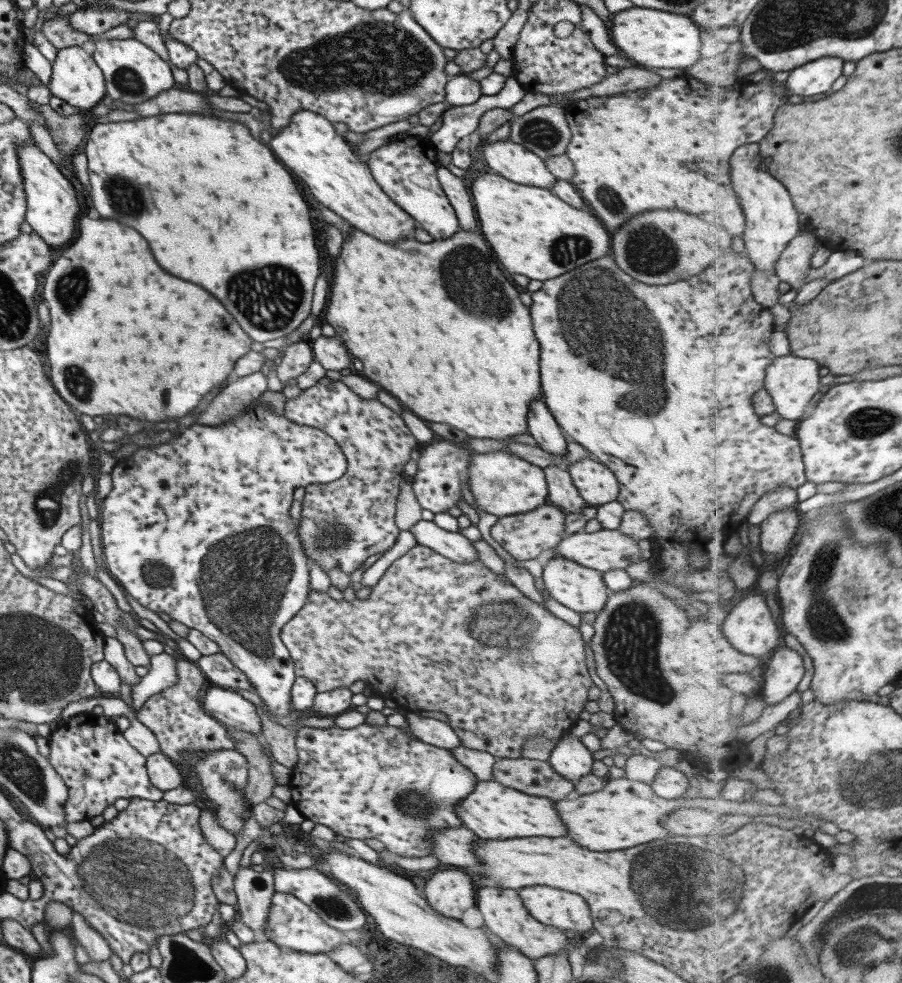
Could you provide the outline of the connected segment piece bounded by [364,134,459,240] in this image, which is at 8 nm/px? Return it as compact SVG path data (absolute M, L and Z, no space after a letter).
M398 134L387 140L384 145L366 155L365 163L373 180L382 191L397 205L415 218L419 226L429 232L435 240L449 238L457 232L457 220L448 198L441 190L435 172L438 159L429 137L420 138L412 135Z

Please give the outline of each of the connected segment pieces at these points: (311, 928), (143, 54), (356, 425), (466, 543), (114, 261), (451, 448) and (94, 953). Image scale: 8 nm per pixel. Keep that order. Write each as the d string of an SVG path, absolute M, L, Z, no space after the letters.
M274 892L270 898L264 935L277 946L302 953L326 953L337 945L345 946L347 937L323 922L316 912L291 894Z
M131 37L97 40L94 45L92 58L104 78L105 96L113 102L134 107L145 100L151 100L160 92L171 89L171 86L175 84L170 65L161 60L160 56L157 56L145 44Z
M328 377L320 378L314 385L311 385L309 388L301 390L301 393L297 397L287 399L285 401L285 406L283 409L282 415L291 422L307 425L313 428L318 428L331 436L331 438L336 441L339 445L339 448L342 450L344 457L346 458L346 467L347 470L333 482L327 484L308 484L304 487L303 500L299 504L301 507L301 517L297 521L297 538L299 538L299 544L301 544L301 550L303 550L303 556L307 559L308 563L317 563L327 574L328 569L332 566L336 566L343 571L343 574L351 574L355 568L361 566L361 564L375 554L383 554L397 540L397 535L399 534L399 529L395 527L394 524L394 515L395 515L395 501L397 500L397 495L399 492L399 482L401 482L401 475L403 471L403 465L410 459L409 454L411 450L415 448L416 440L411 435L407 426L401 420L401 417L395 412L391 411L389 408L385 407L377 399L364 399L360 396L357 396L350 388L347 388L346 384L341 383L341 381L332 380Z
M419 520L409 528L414 536L415 544L429 548L440 556L457 563L479 562L477 554L471 546L471 541L461 536L457 531L449 532L438 528L433 522Z
M82 217L77 222L77 238L72 241L73 244L67 246L65 250L61 250L59 256L54 253L55 248L50 247L54 260L45 275L41 299L47 310L49 310L50 319L46 341L50 381L57 394L77 416L87 414L91 417L115 418L123 415L137 418L137 420L145 420L145 422L161 422L161 420L167 420L167 418L171 419L171 416L185 416L189 410L193 410L199 404L203 394L207 394L211 388L219 386L226 378L233 378L231 376L234 367L233 362L242 357L243 353L249 351L249 345L253 340L237 326L237 322L225 312L225 308L211 294L207 294L203 288L199 288L195 284L189 284L185 280L179 280L175 276L169 276L167 272L163 272L155 264L155 260L153 260L153 256L147 248L147 242L135 230L123 226L115 220Z
M434 439L421 448L416 473L411 477L414 497L421 508L433 513L443 513L453 508L461 498L461 488L468 487L468 460L473 453L466 445L456 445L450 441Z
M72 910L71 925L68 929L75 939L87 952L89 961L99 962L111 956L111 949L105 939L85 922L81 914Z

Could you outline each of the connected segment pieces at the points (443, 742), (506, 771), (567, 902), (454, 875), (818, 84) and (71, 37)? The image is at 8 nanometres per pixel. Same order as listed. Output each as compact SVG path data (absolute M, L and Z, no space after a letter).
M403 711L403 715L410 734L417 740L437 748L452 749L460 745L457 735L441 717L408 711Z
M497 758L491 776L505 788L549 800L559 801L574 790L574 782L557 774L547 761Z
M543 885L523 887L517 890L527 912L540 923L563 932L574 930L577 933L592 928L586 902L575 893L561 891Z
M457 870L435 872L423 886L421 895L441 916L460 920L466 908L474 906L476 888L467 874Z
M825 57L791 71L785 86L797 96L807 97L815 94L831 93L837 78L843 75L844 60Z
M55 13L42 22L40 29L45 39L57 50L81 46L89 42L89 35L77 32L68 21L68 14Z

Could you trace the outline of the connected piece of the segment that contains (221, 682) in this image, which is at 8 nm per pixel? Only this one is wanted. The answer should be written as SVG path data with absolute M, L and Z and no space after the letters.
M222 653L201 656L194 663L204 674L207 683L215 684L224 689L253 690L247 677L238 668L235 668Z

